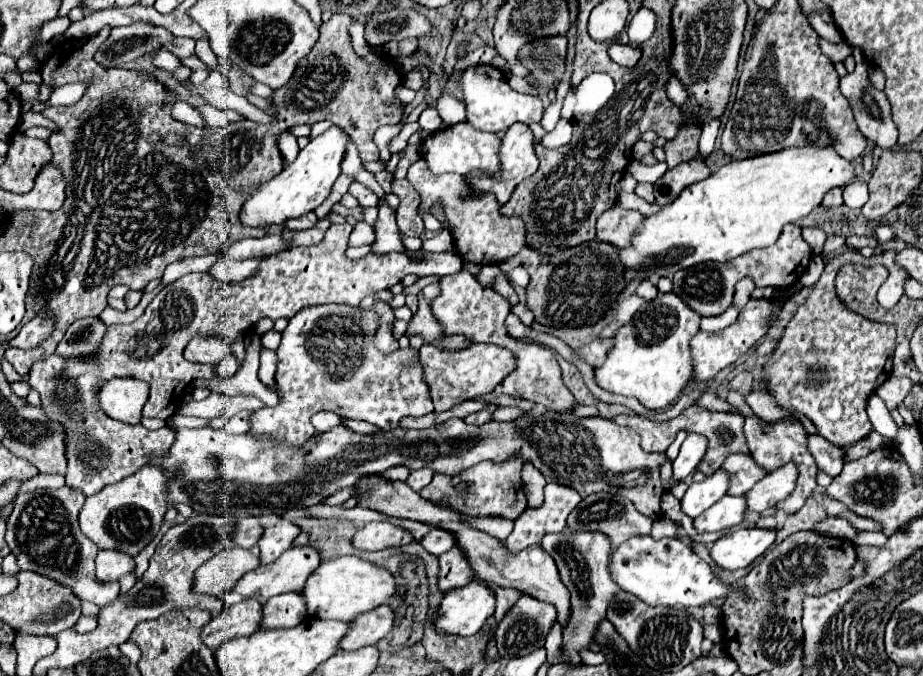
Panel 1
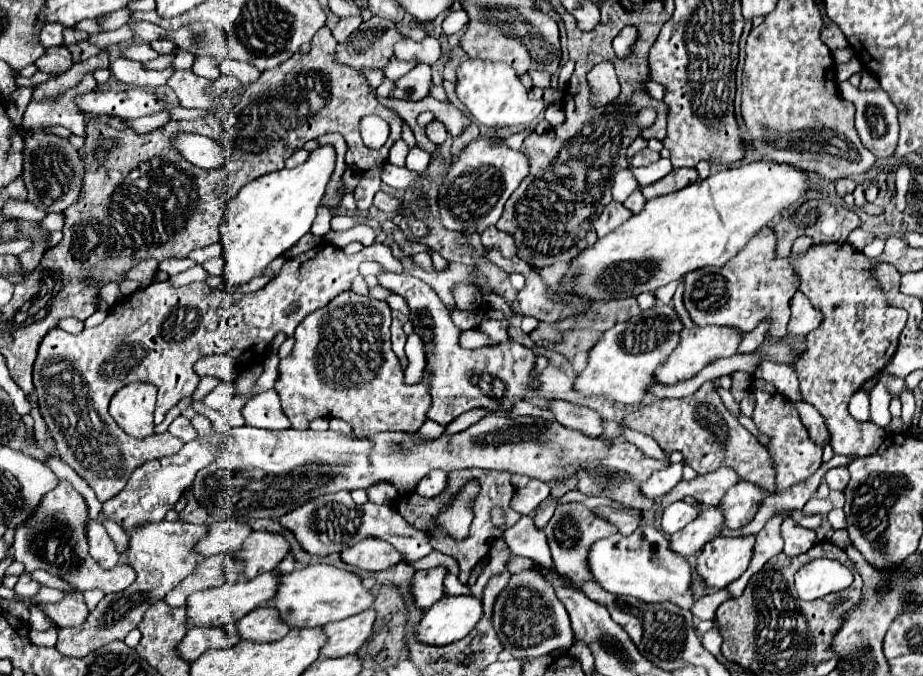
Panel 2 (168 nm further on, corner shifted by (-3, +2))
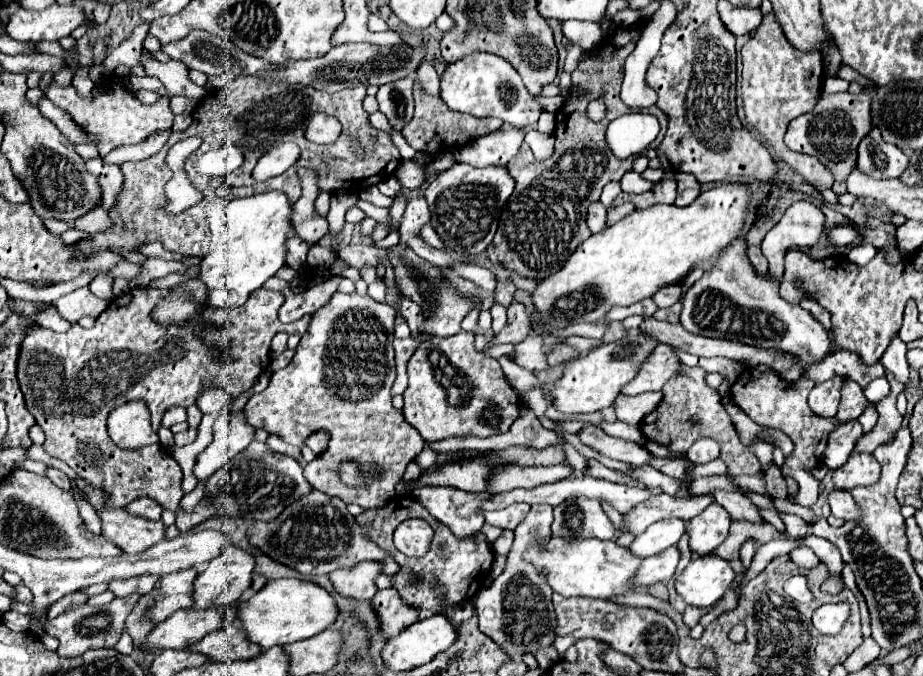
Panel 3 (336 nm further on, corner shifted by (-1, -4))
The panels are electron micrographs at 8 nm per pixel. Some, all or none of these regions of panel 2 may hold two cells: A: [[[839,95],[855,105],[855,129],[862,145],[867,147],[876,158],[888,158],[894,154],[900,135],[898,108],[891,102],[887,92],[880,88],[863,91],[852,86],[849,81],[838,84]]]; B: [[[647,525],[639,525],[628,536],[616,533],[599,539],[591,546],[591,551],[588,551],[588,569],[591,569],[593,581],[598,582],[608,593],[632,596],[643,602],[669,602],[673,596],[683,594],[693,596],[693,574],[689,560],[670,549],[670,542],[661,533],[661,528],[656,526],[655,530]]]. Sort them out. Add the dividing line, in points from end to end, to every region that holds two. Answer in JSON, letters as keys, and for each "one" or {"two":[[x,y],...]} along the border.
{"A":"one","B":"one"}

